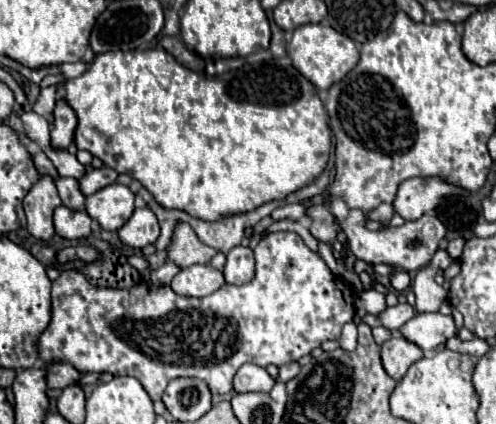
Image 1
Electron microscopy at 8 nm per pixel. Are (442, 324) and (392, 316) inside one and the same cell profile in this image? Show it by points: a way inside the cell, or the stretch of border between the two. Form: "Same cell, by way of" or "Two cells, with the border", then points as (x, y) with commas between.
Two cells, with the border (400, 331), (401, 327), (404, 327), (405, 323), (408, 323), (409, 319), (412, 319), (416, 315), (416, 312)

